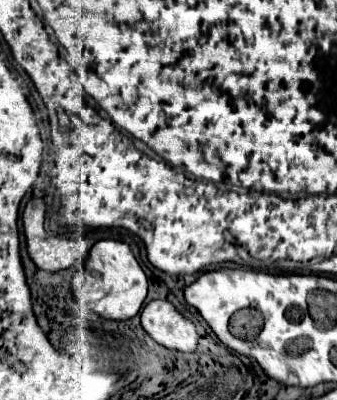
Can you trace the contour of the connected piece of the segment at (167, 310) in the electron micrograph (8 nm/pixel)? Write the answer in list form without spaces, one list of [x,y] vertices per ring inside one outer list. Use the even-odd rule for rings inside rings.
[[[153,300],[141,310],[143,330],[161,346],[177,352],[195,352],[197,330],[167,300]]]

